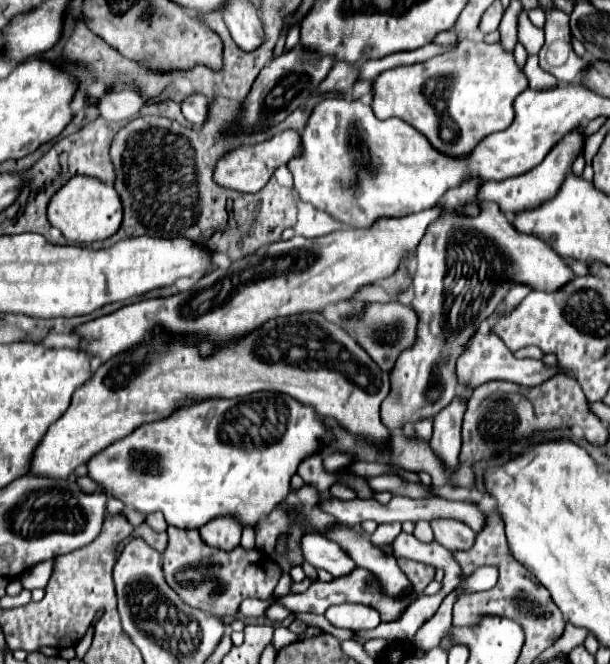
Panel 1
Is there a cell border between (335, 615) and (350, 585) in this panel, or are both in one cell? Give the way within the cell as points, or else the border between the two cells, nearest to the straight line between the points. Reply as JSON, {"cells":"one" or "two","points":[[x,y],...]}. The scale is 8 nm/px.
{"cells":"two","points":[[325,615],[330,607],[338,606],[342,603],[355,603],[367,605],[376,610],[380,614],[381,623]]}

